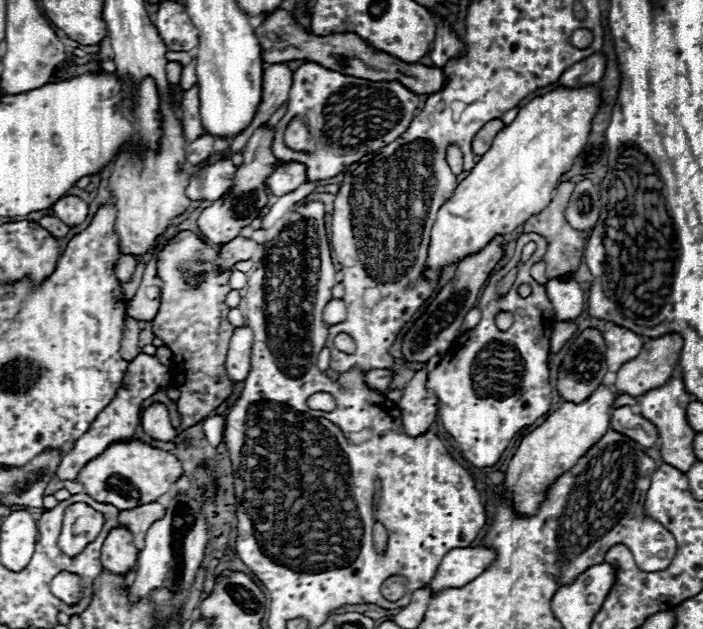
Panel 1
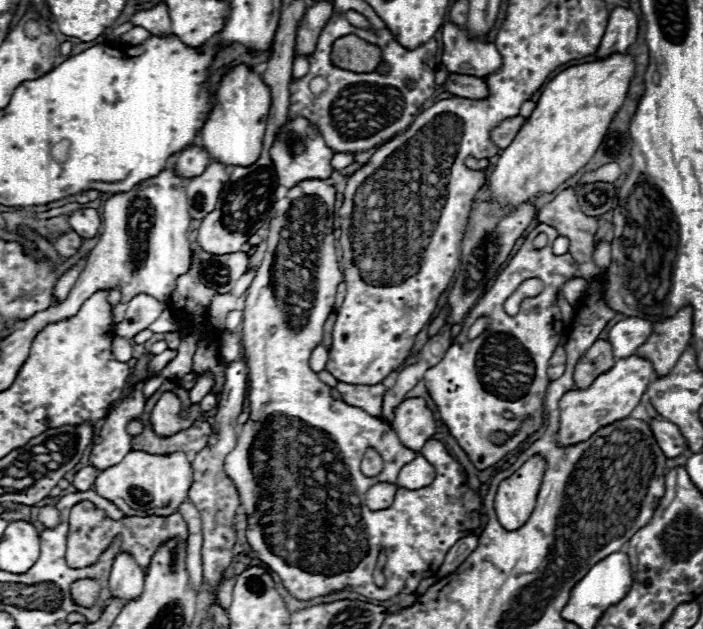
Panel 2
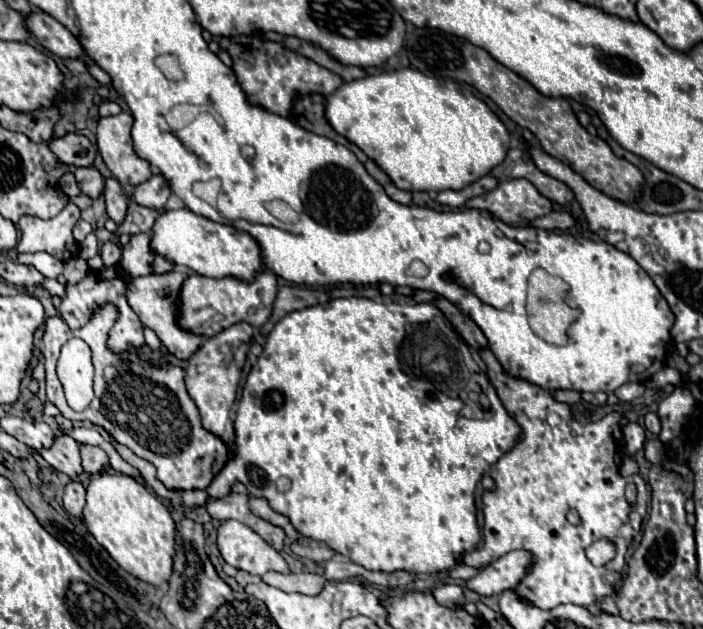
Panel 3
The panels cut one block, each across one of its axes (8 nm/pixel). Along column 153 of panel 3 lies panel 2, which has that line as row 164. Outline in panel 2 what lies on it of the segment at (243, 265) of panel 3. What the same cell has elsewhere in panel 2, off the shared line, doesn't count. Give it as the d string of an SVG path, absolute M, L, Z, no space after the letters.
M246 64L232 66L222 76L222 82L214 96L212 110L202 126L202 146L210 152L212 158L224 164L234 164L234 166L254 164L262 152L262 138L266 132L268 110L270 110L270 92L262 76L256 74Z

